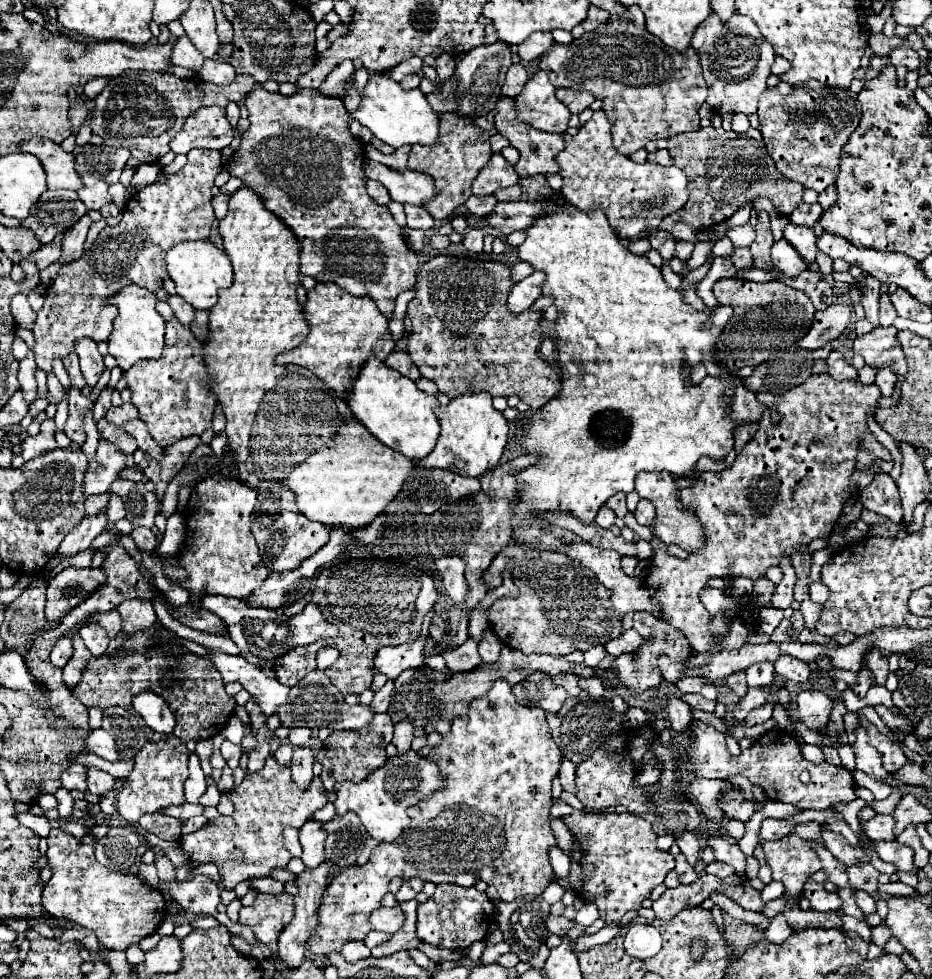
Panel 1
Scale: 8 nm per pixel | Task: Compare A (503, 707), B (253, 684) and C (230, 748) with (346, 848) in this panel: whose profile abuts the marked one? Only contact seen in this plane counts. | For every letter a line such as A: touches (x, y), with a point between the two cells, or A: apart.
A: touches (346, 867)
B: apart
C: apart

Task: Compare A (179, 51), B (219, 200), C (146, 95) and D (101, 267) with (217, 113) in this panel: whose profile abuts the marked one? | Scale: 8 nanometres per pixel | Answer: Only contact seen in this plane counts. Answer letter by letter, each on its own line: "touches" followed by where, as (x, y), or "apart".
A: apart
B: apart
C: touches (190, 115)
D: touches (204, 148)

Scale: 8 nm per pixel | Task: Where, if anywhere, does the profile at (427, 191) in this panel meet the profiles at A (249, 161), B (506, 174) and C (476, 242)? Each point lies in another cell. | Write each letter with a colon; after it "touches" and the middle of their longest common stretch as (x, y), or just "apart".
A: touches (363, 169)
B: apart
C: apart

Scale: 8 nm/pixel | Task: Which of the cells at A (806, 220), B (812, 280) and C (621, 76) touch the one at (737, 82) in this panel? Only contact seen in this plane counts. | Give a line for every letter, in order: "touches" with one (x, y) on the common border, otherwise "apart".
A: apart
B: apart
C: touches (701, 71)

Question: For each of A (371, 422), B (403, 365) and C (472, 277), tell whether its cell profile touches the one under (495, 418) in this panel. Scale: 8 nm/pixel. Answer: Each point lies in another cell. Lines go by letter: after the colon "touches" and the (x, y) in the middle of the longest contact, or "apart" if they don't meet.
A: touches (438, 435)
B: apart
C: touches (472, 393)

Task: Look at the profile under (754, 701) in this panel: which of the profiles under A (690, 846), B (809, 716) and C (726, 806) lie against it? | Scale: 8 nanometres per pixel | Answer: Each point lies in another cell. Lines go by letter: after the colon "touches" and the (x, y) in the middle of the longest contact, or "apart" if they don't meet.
A: apart
B: apart
C: apart

